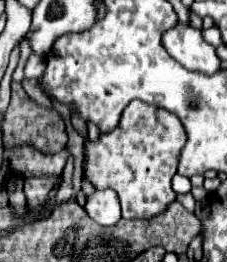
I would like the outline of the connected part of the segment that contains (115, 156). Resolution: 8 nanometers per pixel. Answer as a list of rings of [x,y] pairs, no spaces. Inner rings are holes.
[[[132,100],[114,132],[102,134],[98,142],[86,142],[84,174],[98,188],[114,188],[122,204],[124,218],[150,218],[176,200],[170,186],[178,168],[180,150],[186,144],[186,128],[172,112]]]

